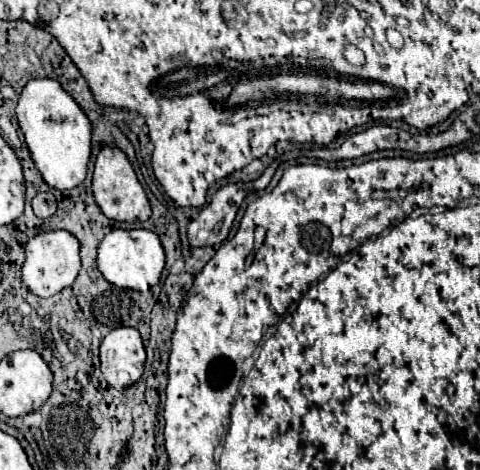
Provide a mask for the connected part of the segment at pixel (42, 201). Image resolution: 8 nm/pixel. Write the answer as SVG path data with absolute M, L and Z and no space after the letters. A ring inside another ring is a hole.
M37 193L33 197L33 213L41 219L47 219L55 213L57 209L57 199L53 197L53 193Z

